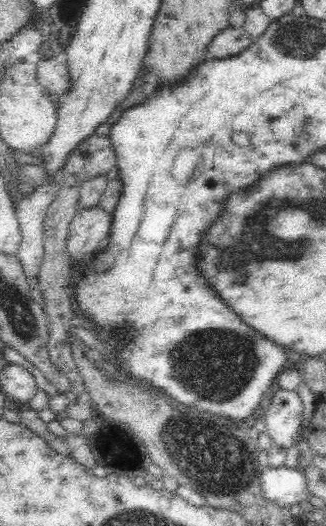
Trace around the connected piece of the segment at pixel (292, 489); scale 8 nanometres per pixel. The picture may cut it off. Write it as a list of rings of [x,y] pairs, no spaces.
[[[283,465],[278,469],[265,467],[260,475],[263,497],[278,507],[287,508],[309,499],[305,478],[297,468]]]

